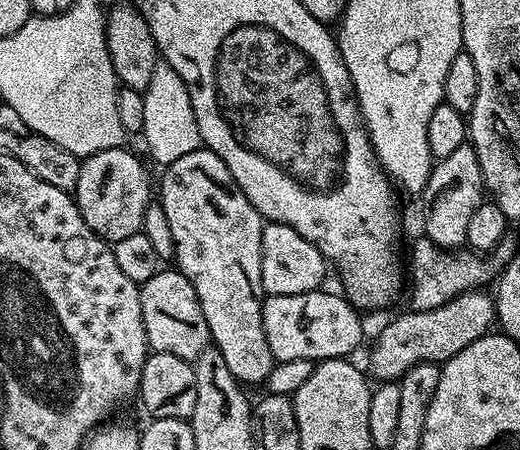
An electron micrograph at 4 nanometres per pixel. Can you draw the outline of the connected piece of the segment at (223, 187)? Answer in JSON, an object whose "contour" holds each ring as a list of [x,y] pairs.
{"contour":[[[206,147],[197,148],[187,155],[182,155],[181,159],[168,164],[162,171],[164,171],[163,182],[157,185],[157,193],[158,196],[159,193],[163,196],[161,204],[165,211],[165,219],[169,219],[169,231],[173,231],[173,243],[175,244],[174,264],[179,272],[185,275],[185,279],[189,279],[189,283],[193,283],[193,291],[197,291],[201,311],[205,311],[205,323],[211,332],[213,347],[219,352],[221,359],[225,359],[225,364],[229,367],[229,371],[233,371],[233,375],[237,380],[246,386],[262,386],[269,379],[273,367],[277,364],[273,351],[269,351],[269,339],[265,339],[265,327],[263,326],[263,298],[265,294],[261,283],[261,231],[265,224],[265,218],[257,211],[257,207],[253,207],[253,203],[249,203],[249,199],[245,199],[241,187],[237,187],[233,175],[229,175],[229,167],[225,167],[225,163],[221,163],[221,159],[212,149]]]}

